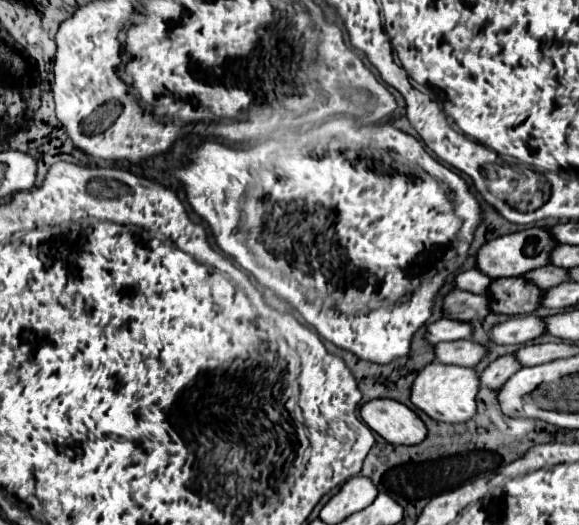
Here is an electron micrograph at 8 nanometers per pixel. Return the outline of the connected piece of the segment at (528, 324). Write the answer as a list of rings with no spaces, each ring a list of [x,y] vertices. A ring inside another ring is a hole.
[[[541,314],[529,316],[513,316],[507,322],[495,324],[489,330],[489,340],[493,344],[525,344],[537,336],[541,336]]]

